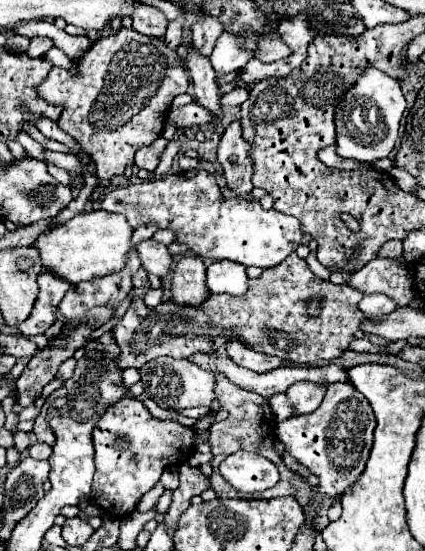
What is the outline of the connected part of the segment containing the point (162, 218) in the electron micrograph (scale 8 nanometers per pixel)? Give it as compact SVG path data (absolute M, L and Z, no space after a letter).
M200 171L192 179L180 179L178 175L166 175L162 179L152 179L144 181L138 185L130 187L118 187L110 193L104 195L102 199L102 209L110 213L122 213L126 215L128 223L136 229L146 223L156 223L160 229L174 229L178 233L178 243L186 243L196 255L200 257L210 257L210 259L228 259L242 263L246 267L254 265L260 269L274 267L282 263L292 251L302 241L302 231L300 231L300 221L296 217L278 213L274 209L264 211L256 199L246 199L246 197L232 197L224 199L220 187L216 185L216 177Z

